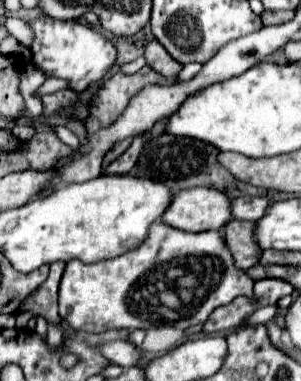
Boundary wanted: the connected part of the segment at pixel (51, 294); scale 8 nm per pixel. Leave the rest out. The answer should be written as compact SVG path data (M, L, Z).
M65 262L51 264L49 278L25 300L21 312L17 314L17 326L25 326L25 322L31 316L43 316L51 324L57 324L59 322L57 290L59 290L59 282L61 282L63 270L65 270Z

